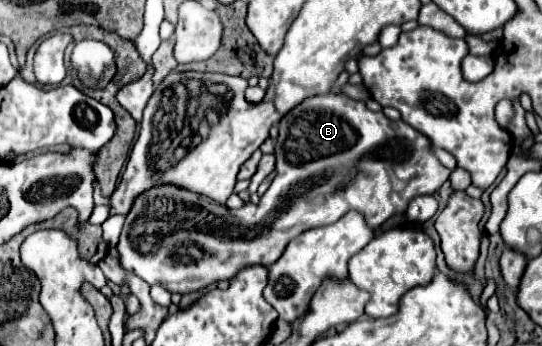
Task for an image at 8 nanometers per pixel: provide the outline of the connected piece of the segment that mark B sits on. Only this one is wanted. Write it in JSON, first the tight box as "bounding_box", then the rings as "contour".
{"bounding_box":[117,93,449,293],"contour":[[[323,93],[301,101],[279,121],[279,137],[275,141],[277,177],[257,205],[247,203],[241,209],[229,211],[225,205],[209,197],[161,185],[139,195],[127,213],[117,251],[119,261],[127,271],[133,271],[149,285],[161,285],[173,293],[199,291],[215,281],[231,279],[245,265],[273,265],[285,251],[287,243],[311,227],[335,223],[347,211],[355,209],[365,215],[371,229],[383,225],[395,213],[403,213],[409,201],[417,195],[429,195],[449,179],[449,169],[433,155],[431,141],[407,125],[391,121],[381,111],[371,111],[363,101],[353,101],[345,95]]]}

